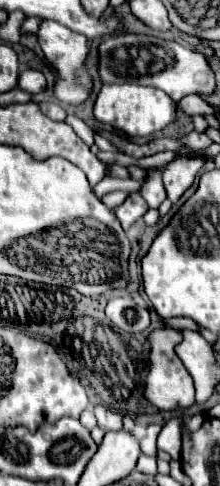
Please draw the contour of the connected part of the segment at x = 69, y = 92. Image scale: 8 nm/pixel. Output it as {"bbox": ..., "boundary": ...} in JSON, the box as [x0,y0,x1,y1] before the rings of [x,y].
{"bbox":[37,20,91,104],"boundary":[[[41,20],[39,30],[37,30],[37,40],[45,54],[47,64],[51,64],[59,72],[59,78],[55,80],[55,96],[63,104],[79,104],[79,102],[87,100],[87,96],[91,92],[91,76],[85,68],[89,40],[83,34],[77,34],[77,32],[69,30],[67,26],[61,26],[55,20]]]}

